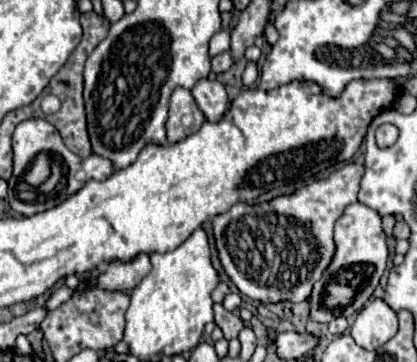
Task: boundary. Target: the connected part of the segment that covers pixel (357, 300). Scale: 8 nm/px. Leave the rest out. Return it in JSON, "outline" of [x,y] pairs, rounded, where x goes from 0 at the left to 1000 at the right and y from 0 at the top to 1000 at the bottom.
{"outline":[[[863,555],[835,566],[820,599],[806,610],[801,666],[806,666],[801,721],[777,749],[772,771],[753,782],[743,815],[743,870],[753,887],[767,892],[791,892],[811,870],[839,876],[844,865],[863,859],[873,837],[892,820],[916,754],[926,749],[930,721],[930,677],[926,649],[916,638],[916,599],[906,594],[906,583],[873,572],[873,561]]]}

